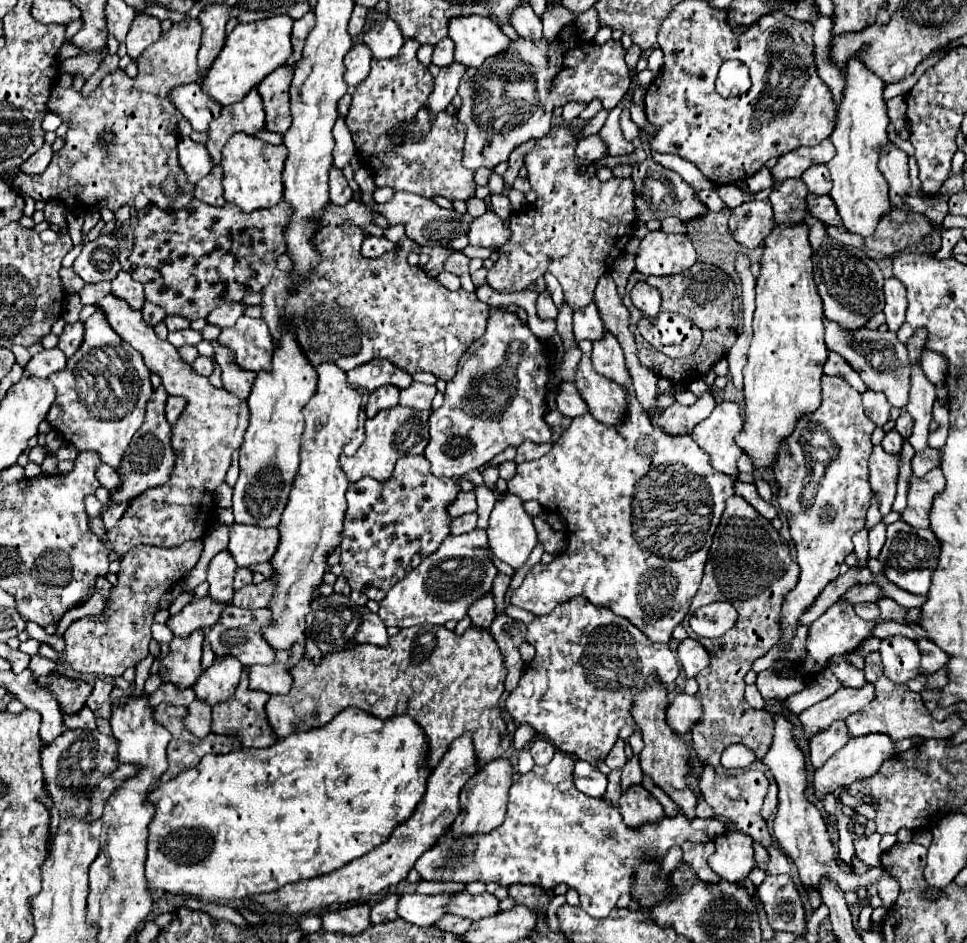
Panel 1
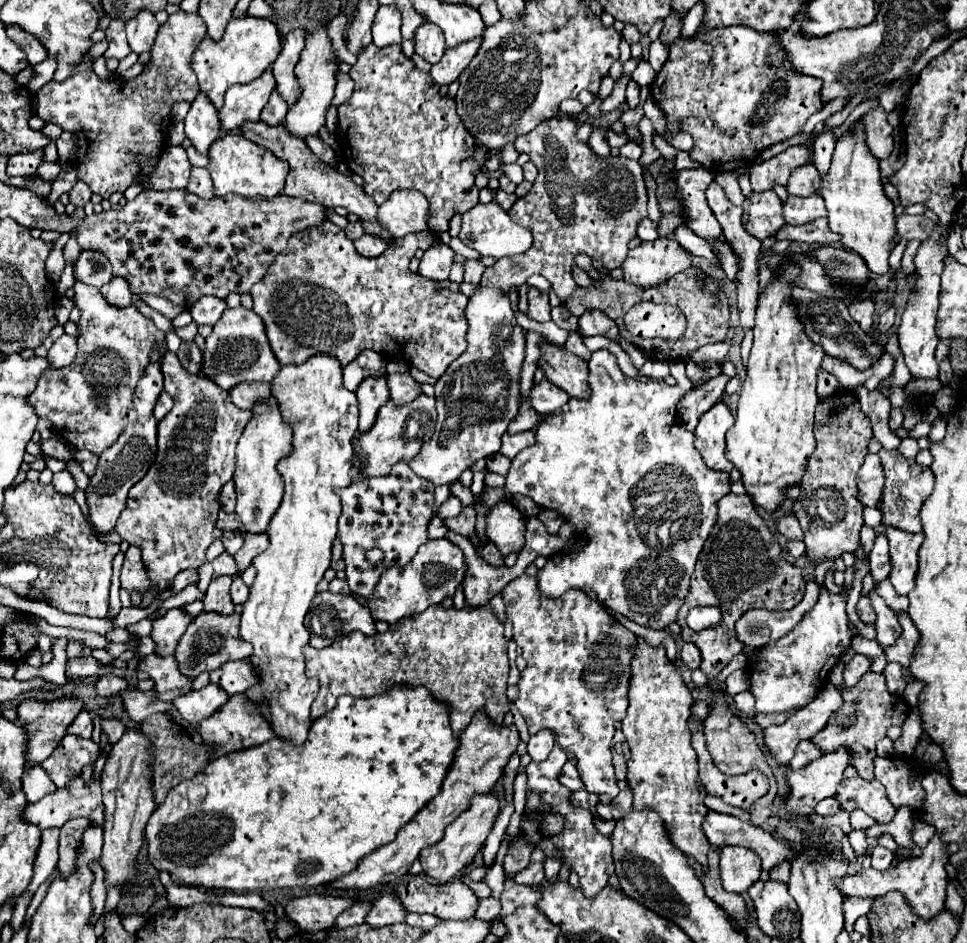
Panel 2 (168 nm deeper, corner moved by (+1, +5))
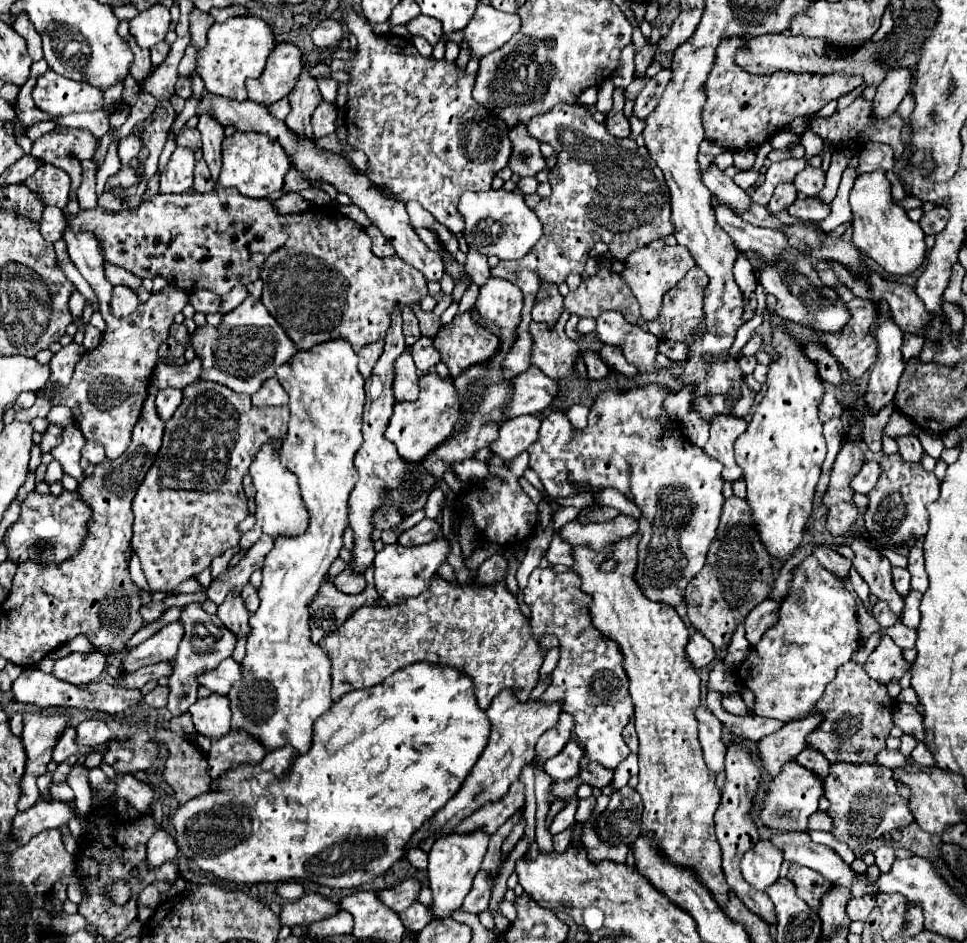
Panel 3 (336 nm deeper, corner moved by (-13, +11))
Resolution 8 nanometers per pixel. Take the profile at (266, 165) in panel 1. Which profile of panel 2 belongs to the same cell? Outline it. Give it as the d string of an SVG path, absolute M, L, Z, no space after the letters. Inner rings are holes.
M225 135L217 139L209 147L209 165L207 165L213 185L215 185L215 195L225 195L225 193L237 193L243 197L259 197L259 199L271 199L283 191L285 177L289 173L289 163L281 161L269 149L241 137L241 135Z

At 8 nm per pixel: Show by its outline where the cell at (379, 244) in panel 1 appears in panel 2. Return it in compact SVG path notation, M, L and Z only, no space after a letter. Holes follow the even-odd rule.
M363 235L361 239L355 241L355 249L365 255L365 257L377 257L387 249L387 243L381 241L381 237L373 237L373 235Z

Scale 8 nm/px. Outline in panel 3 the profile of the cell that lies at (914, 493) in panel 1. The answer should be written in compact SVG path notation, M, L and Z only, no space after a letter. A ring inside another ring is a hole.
M899 453L883 455L879 467L879 483L875 485L875 491L867 495L869 505L863 513L865 529L869 531L869 541L875 547L891 547L891 543L895 547L901 547L927 533L927 505L939 499L939 481L933 473L923 471L921 463L903 463Z

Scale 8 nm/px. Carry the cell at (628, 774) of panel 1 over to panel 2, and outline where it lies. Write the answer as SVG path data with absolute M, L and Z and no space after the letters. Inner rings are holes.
M627 785L627 789L623 789L615 799L613 799L613 819L621 819L621 817L625 817L625 813L631 809L631 805L633 805L633 793L631 793L631 789L629 789L629 785Z

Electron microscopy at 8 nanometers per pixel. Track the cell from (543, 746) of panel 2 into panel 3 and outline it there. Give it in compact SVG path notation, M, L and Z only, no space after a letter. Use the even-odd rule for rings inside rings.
M563 711L559 715L559 723L541 735L541 739L537 743L537 759L539 759L542 768L549 757L557 755L565 747L565 743L571 737L571 727L573 727L573 719L571 719L571 715L567 715Z

